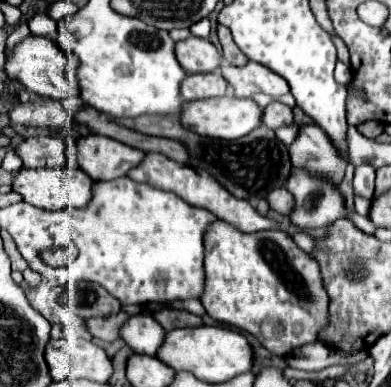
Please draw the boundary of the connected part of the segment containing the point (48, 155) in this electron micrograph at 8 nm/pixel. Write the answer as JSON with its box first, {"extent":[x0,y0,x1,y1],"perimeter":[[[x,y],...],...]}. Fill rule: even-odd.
{"extent":[16,137,66,167],"perimeter":[[[30,137],[16,147],[24,167],[66,167],[66,141],[62,137]]]}

